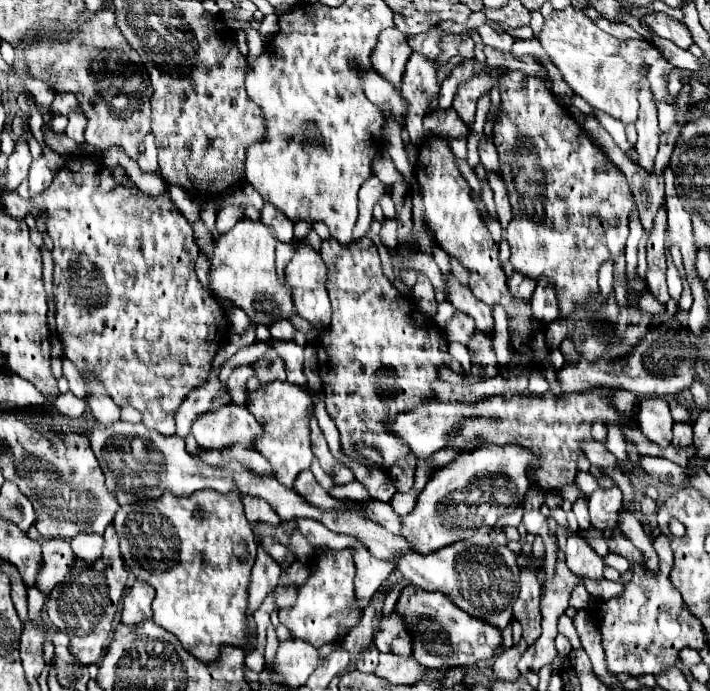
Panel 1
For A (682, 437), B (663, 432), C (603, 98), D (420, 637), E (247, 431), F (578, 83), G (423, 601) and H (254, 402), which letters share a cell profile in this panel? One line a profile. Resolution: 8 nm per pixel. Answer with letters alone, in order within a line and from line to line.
A
B
C F
D G
E
H

